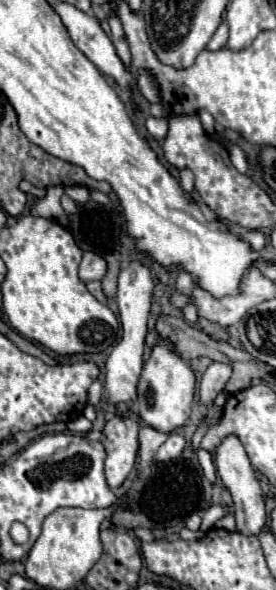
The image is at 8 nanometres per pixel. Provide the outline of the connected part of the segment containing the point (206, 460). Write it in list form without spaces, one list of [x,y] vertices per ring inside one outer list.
[[[204,449],[197,451],[198,462],[206,478],[214,485],[216,483],[216,469],[212,461],[212,455]]]

